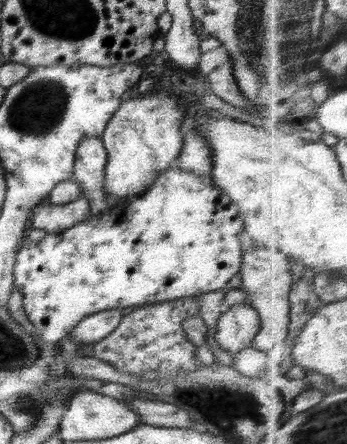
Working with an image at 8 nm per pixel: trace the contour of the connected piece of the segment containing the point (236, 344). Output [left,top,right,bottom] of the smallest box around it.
[215,305,260,356]

